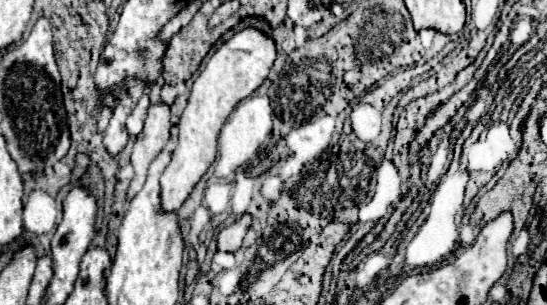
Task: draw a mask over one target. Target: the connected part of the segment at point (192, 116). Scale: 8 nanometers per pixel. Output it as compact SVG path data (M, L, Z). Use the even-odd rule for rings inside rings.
M246 28L234 34L226 44L220 46L220 50L212 54L200 76L194 80L188 106L184 108L178 122L178 130L180 130L178 146L172 154L170 164L160 176L162 212L176 212L186 202L198 180L214 162L216 138L220 134L222 124L226 122L226 118L230 116L230 112L240 100L244 100L246 96L250 96L254 90L262 86L274 60L276 60L274 40L270 40L266 34L262 34L256 28Z

